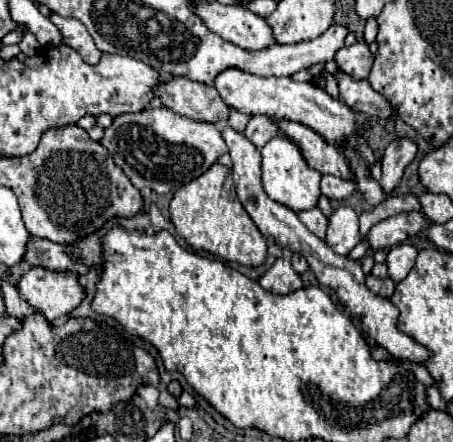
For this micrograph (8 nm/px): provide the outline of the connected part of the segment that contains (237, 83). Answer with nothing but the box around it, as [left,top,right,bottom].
[215,69,359,145]

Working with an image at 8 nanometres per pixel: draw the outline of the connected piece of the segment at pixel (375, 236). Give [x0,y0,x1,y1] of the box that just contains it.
[365,213,427,251]

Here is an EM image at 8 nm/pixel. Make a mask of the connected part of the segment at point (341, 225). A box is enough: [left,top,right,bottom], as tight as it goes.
[327,207,361,255]

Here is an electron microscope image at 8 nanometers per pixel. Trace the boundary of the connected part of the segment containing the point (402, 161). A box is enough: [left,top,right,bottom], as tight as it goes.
[381,137,419,191]

